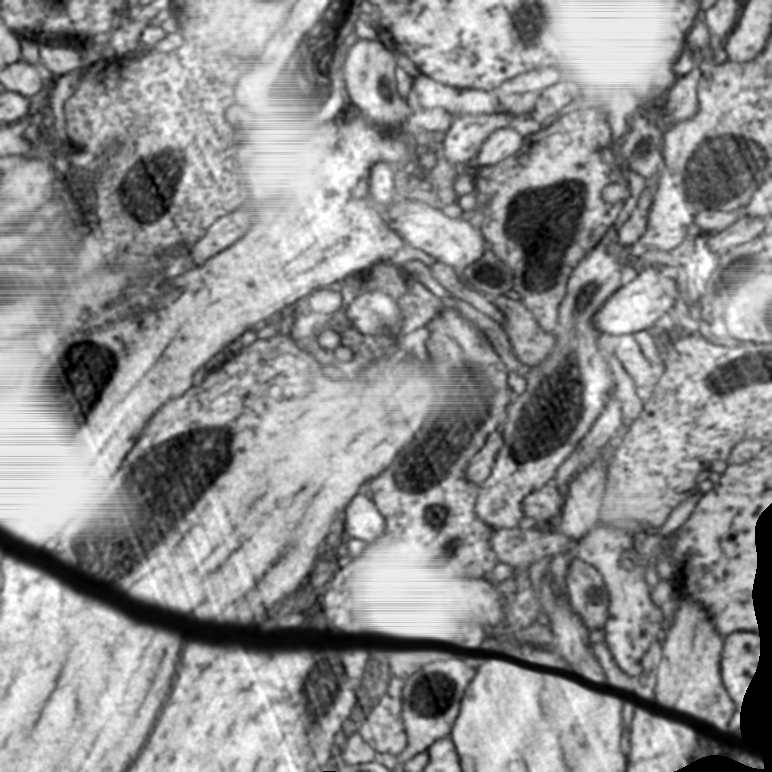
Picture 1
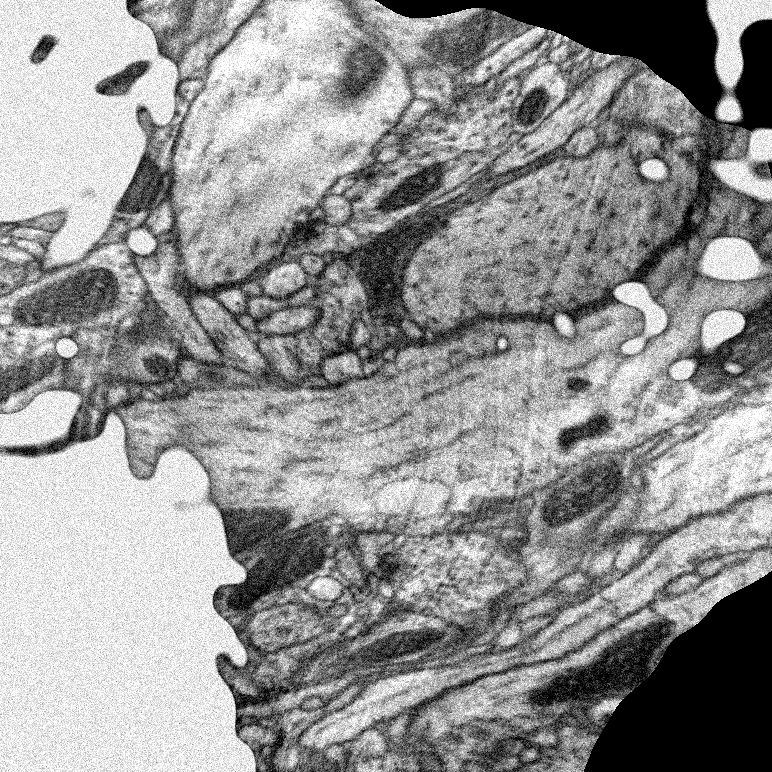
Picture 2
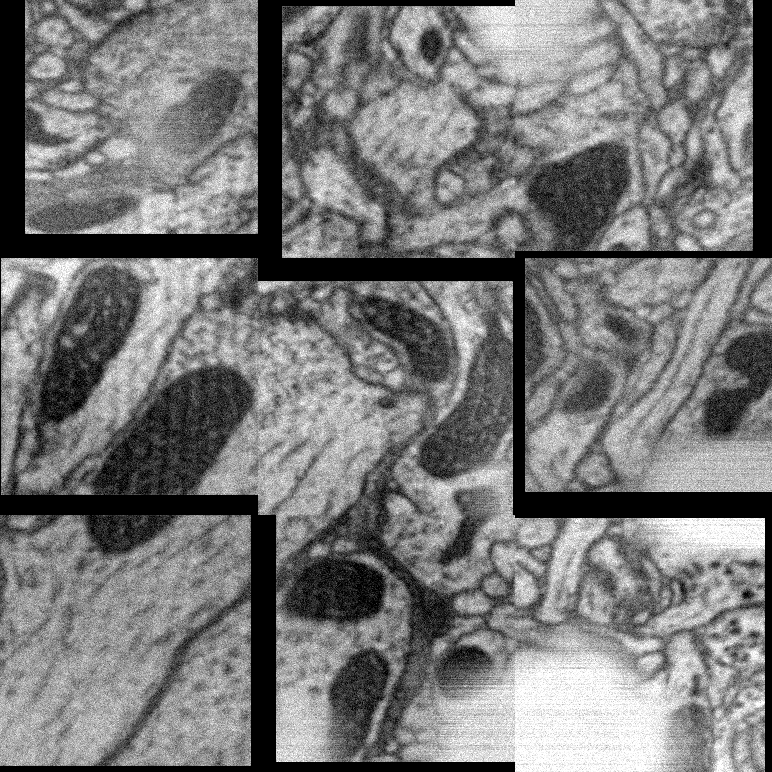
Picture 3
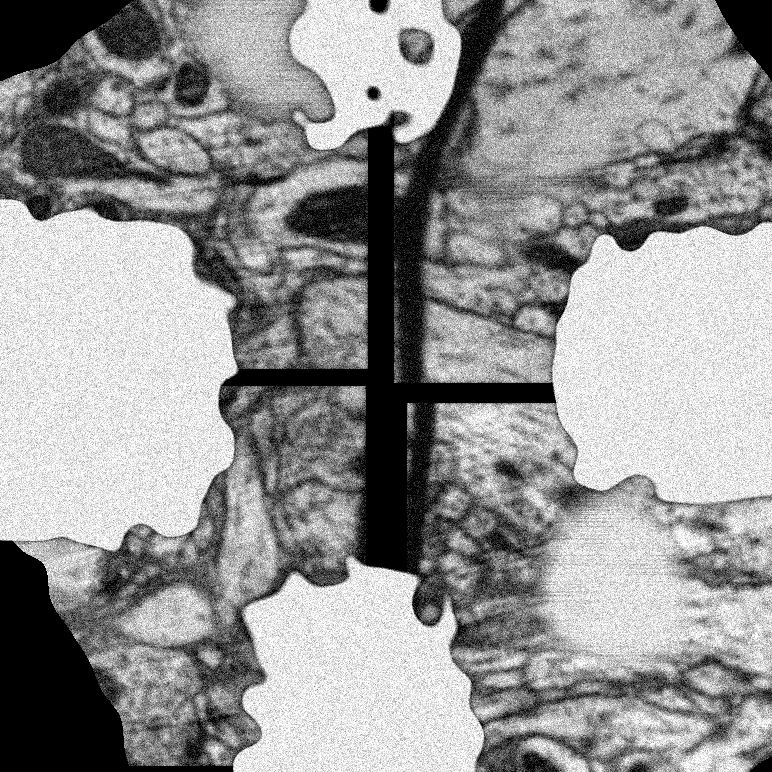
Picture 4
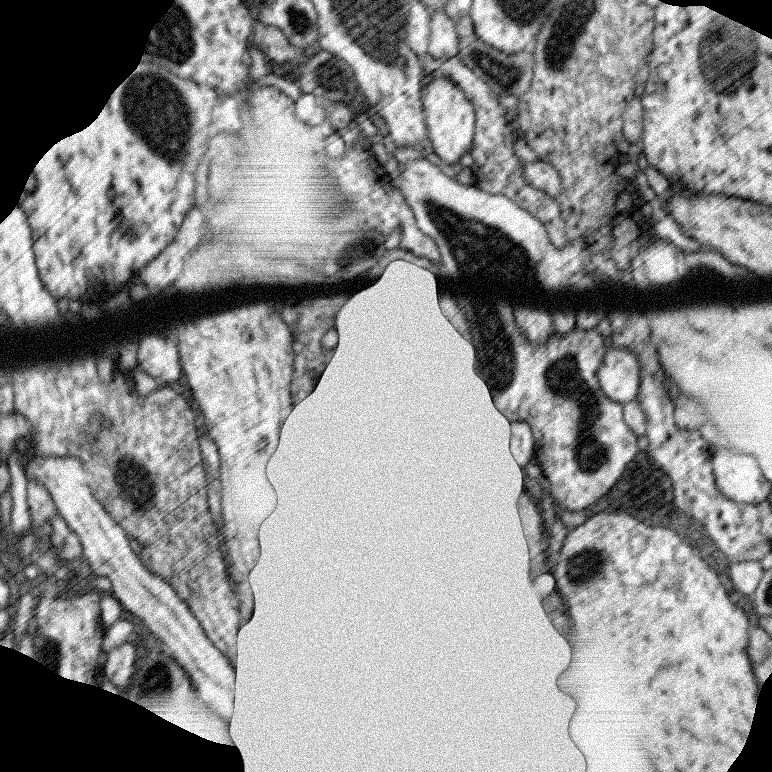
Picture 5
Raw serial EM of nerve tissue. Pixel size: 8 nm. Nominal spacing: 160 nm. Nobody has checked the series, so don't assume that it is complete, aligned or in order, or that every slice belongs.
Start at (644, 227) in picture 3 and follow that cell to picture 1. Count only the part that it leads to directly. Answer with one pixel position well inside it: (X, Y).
(564, 394)

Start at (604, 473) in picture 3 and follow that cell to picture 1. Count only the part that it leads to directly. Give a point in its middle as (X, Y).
(542, 504)

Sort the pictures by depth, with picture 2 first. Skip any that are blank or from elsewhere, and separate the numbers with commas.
2, 4, 5, 1, 3

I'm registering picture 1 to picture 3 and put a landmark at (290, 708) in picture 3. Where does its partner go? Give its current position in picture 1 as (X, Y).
(252, 716)

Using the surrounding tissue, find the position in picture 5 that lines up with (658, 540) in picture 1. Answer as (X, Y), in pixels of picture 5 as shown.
(672, 241)

